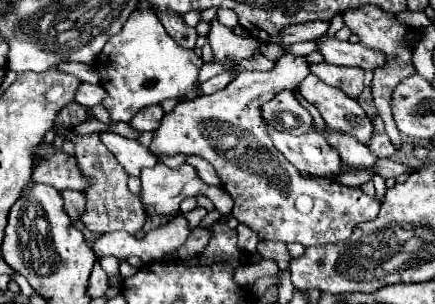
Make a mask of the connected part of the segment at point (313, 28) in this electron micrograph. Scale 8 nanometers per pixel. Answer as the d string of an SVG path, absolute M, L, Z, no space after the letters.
M308 21L308 23L300 23L300 25L290 25L282 31L282 41L284 43L296 43L296 41L312 41L322 37L328 31L330 23L326 21Z

